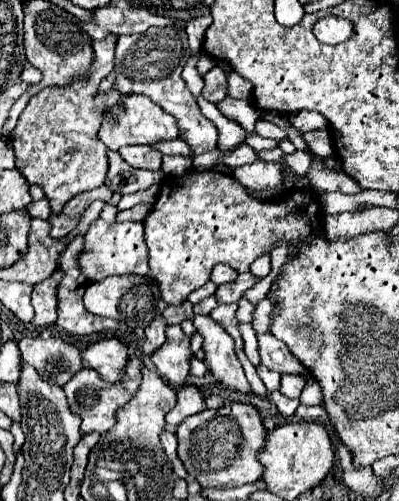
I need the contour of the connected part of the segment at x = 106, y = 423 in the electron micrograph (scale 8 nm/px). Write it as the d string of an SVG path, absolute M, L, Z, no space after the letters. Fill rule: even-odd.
M82 369L78 371L62 389L66 393L66 401L70 405L70 411L74 415L80 415L82 419L82 433L106 433L112 427L116 427L116 411L122 409L138 391L142 377L134 377L128 381L120 381L116 385L108 385L94 369Z

